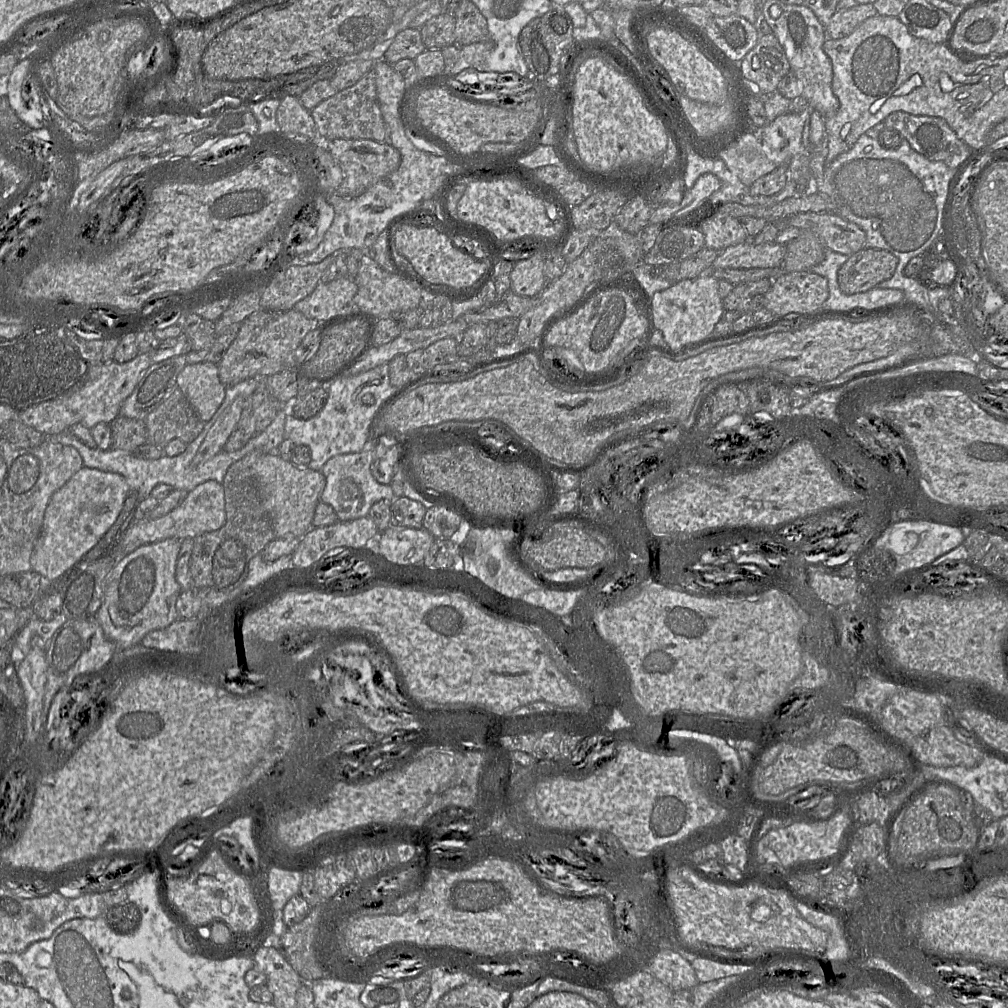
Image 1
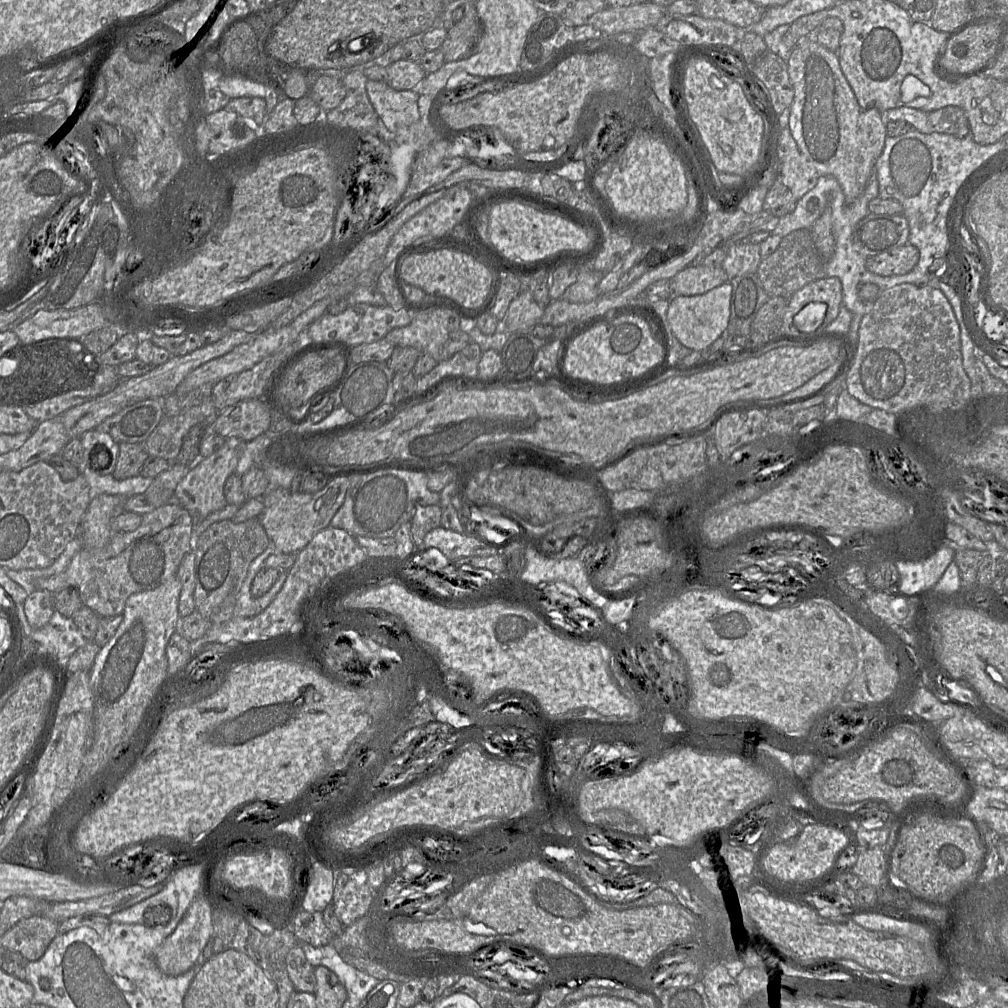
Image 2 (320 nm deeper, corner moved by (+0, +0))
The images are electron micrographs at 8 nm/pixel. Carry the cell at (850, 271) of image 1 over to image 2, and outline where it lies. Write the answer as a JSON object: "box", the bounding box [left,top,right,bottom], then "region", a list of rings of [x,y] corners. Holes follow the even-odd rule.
{"box":[866,243,919,276],"region":[[[906,243],[887,252],[866,258],[868,271],[880,276],[897,276],[909,273],[919,261],[919,250]]]}

